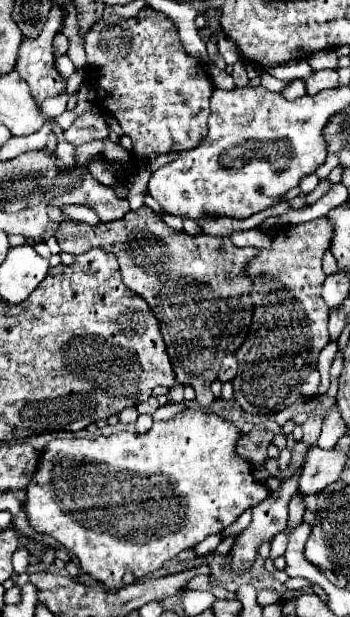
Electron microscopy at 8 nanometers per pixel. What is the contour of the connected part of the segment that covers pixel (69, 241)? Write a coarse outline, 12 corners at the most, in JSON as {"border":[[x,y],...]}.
{"border":[[149,206],[61,222],[155,312],[179,384],[211,382],[251,324],[257,248],[169,228]]}

